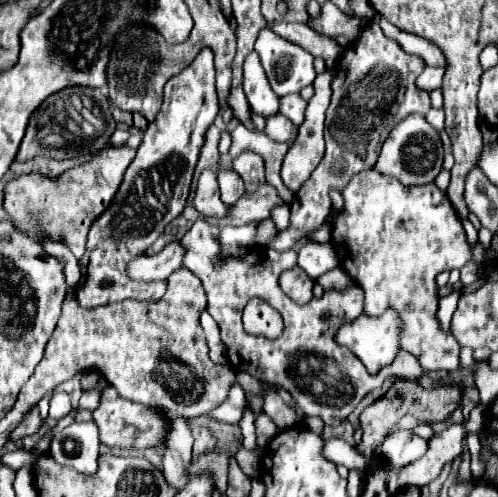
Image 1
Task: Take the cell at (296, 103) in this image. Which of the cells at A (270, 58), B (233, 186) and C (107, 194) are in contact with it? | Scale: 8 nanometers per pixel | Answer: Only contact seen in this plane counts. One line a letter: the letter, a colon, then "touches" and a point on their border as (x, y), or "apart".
A: touches (289, 93)
B: apart
C: apart

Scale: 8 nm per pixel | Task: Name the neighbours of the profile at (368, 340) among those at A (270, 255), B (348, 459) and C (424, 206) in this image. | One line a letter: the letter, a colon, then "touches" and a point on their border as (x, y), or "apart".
A: touches (350, 349)
B: apart
C: touches (400, 318)

